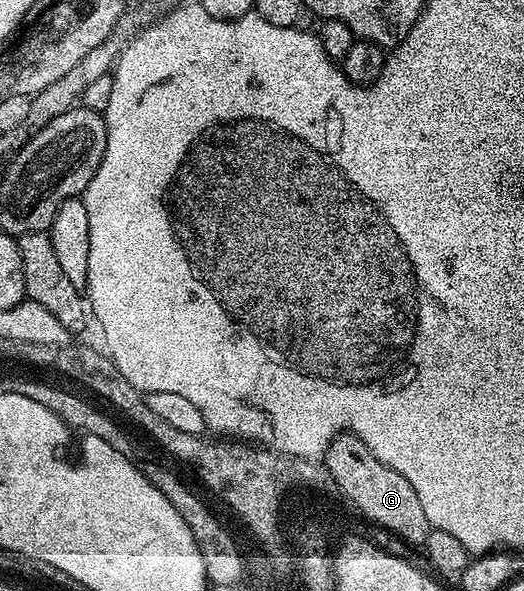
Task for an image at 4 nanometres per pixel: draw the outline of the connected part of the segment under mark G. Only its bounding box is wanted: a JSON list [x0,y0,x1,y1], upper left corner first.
[323,436,432,548]

